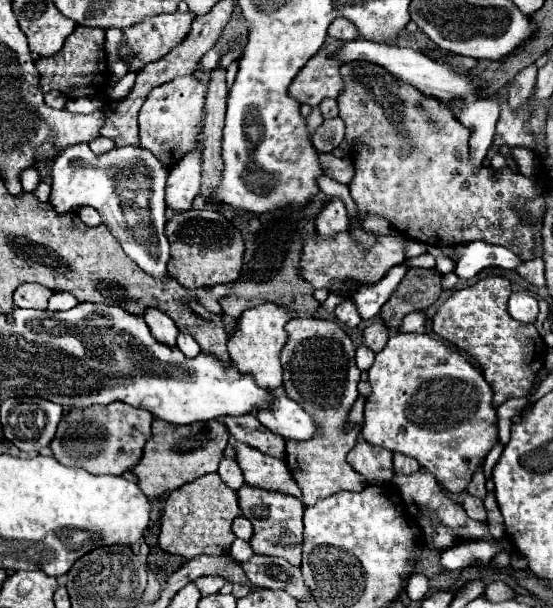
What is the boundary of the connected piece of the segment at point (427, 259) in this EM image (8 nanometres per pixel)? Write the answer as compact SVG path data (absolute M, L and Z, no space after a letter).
M424 253L418 257L406 260L406 263L409 268L434 268L436 263L435 260L436 258L434 258L431 254Z

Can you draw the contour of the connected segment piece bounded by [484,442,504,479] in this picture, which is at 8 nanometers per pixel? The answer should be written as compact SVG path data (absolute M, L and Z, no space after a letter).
M497 442L496 445L486 456L484 461L484 475L486 476L486 479L489 479L491 477L492 470L495 464L497 463L497 461L499 460L503 449L504 446L500 442Z

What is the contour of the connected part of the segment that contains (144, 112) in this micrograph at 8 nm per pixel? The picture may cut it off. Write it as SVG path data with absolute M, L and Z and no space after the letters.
M194 76L174 78L152 88L138 116L140 146L150 148L166 166L178 162L178 158L182 158L182 154L194 146L194 130L198 128L198 118L202 118L204 98L206 86L202 86Z

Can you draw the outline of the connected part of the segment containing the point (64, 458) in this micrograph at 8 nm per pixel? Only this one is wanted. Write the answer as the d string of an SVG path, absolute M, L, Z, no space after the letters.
M124 402L108 406L90 406L82 410L70 410L68 416L58 424L56 436L50 442L52 454L66 466L84 468L92 474L124 474L134 466L140 456L144 442L150 438L150 424L154 416L146 410L126 406Z

